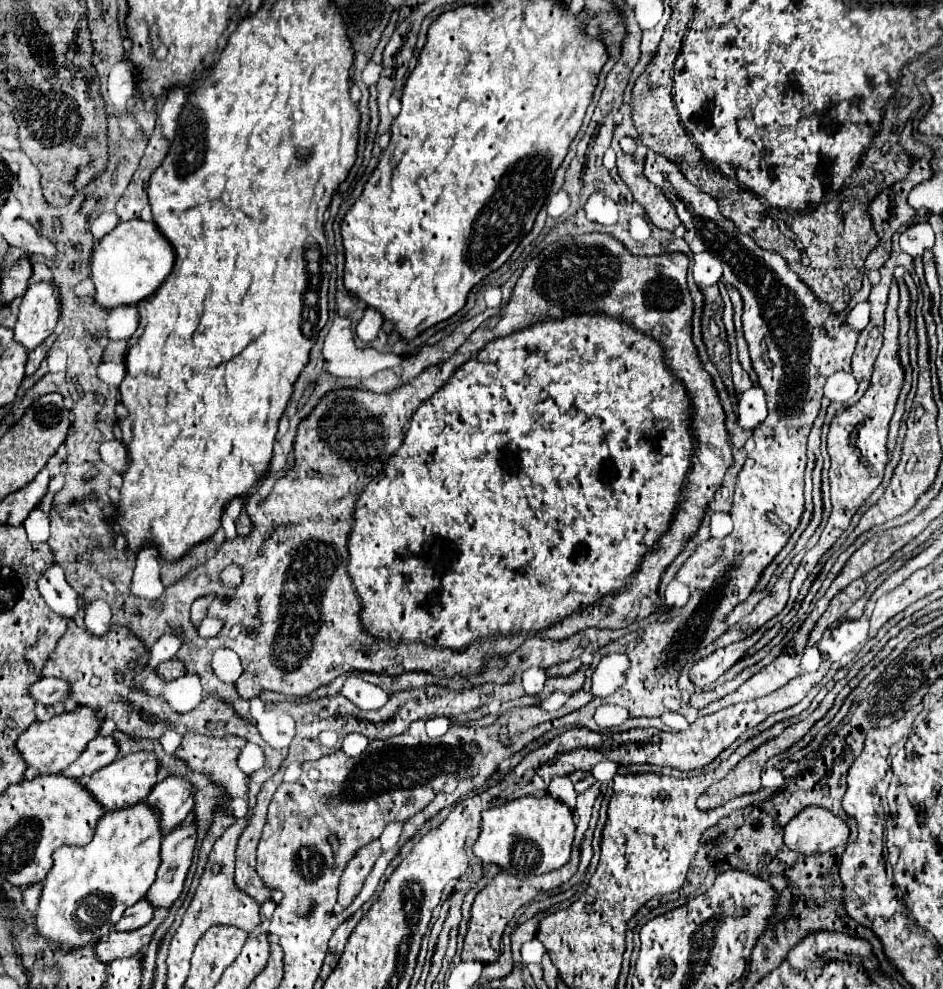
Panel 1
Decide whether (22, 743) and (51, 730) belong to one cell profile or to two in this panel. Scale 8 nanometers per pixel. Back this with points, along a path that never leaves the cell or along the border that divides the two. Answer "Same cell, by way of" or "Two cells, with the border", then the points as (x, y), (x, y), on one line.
Same cell, by way of (36, 737)

